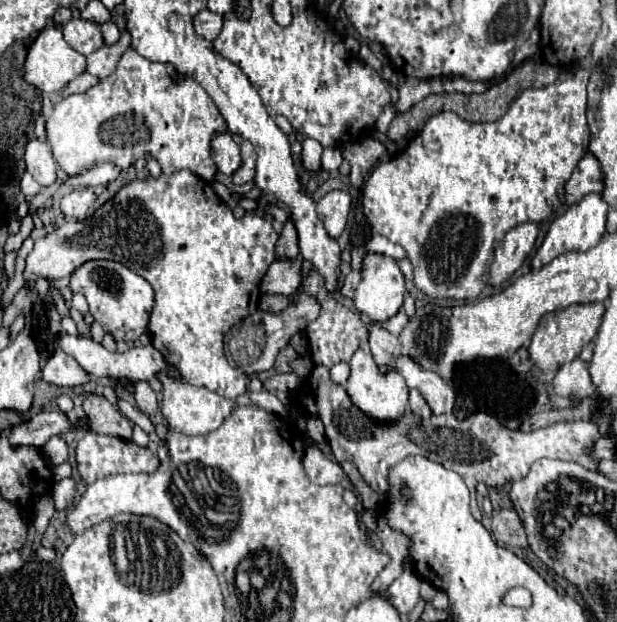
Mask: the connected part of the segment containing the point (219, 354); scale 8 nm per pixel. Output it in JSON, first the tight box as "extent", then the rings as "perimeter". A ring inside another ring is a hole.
{"extent":[24,169,278,399],"perimeter":[[[188,169],[186,171],[178,171],[178,173],[172,173],[172,175],[160,175],[160,177],[148,177],[148,179],[134,179],[130,183],[126,183],[110,201],[106,201],[100,209],[94,211],[92,217],[88,217],[86,221],[82,223],[64,223],[62,227],[58,227],[52,235],[46,235],[44,239],[38,239],[34,243],[34,249],[32,253],[28,255],[26,259],[26,271],[24,271],[24,277],[26,281],[36,281],[38,277],[44,277],[44,279],[60,279],[60,277],[68,277],[72,275],[74,269],[78,269],[82,263],[86,261],[94,261],[94,259],[110,259],[110,261],[118,261],[122,265],[126,265],[128,269],[132,269],[134,273],[142,275],[154,289],[156,293],[156,307],[150,315],[150,323],[148,323],[148,333],[150,333],[150,339],[152,339],[152,345],[164,355],[164,359],[174,365],[182,379],[188,381],[190,385],[196,385],[196,387],[206,387],[222,397],[228,397],[228,399],[236,399],[238,395],[244,395],[246,393],[246,373],[242,373],[240,369],[232,369],[224,357],[224,335],[228,333],[228,329],[232,325],[236,325],[238,321],[242,321],[248,313],[250,313],[250,301],[259,301],[261,298],[261,283],[264,275],[266,275],[266,269],[270,267],[270,263],[276,259],[274,257],[274,245],[278,241],[278,233],[274,231],[272,223],[266,221],[264,217],[256,215],[256,213],[248,213],[246,217],[242,219],[236,219],[232,215],[232,209],[228,205],[224,205],[224,201],[214,193],[214,189],[210,187],[208,181],[202,181],[198,175],[190,173]]]}

